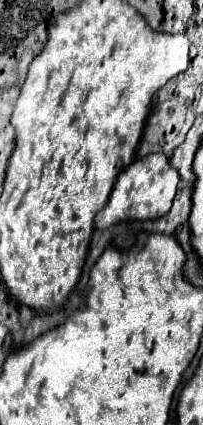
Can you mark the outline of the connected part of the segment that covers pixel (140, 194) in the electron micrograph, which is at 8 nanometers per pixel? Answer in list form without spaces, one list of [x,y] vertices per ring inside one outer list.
[[[152,153],[148,157],[136,159],[134,163],[130,163],[130,167],[126,167],[126,171],[122,171],[122,175],[118,175],[108,203],[94,219],[96,229],[104,231],[120,221],[146,221],[146,219],[164,217],[172,207],[178,183],[180,175],[168,163],[168,157],[164,153]]]

